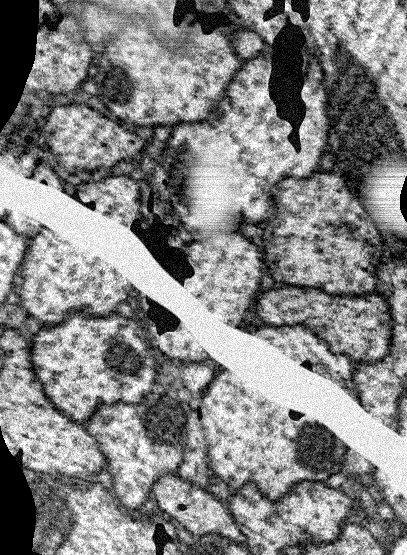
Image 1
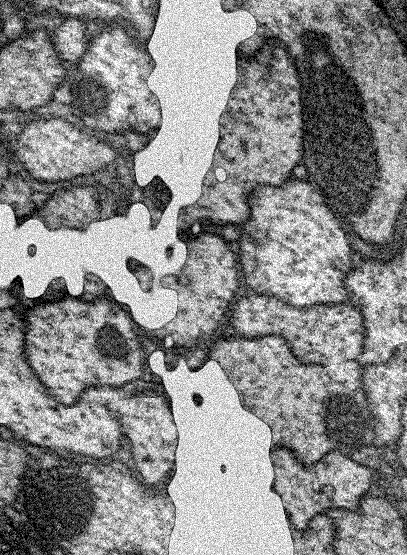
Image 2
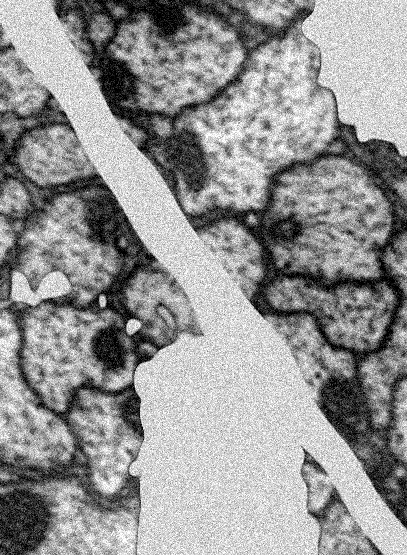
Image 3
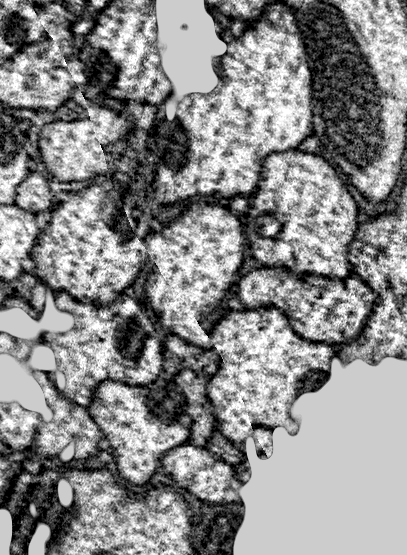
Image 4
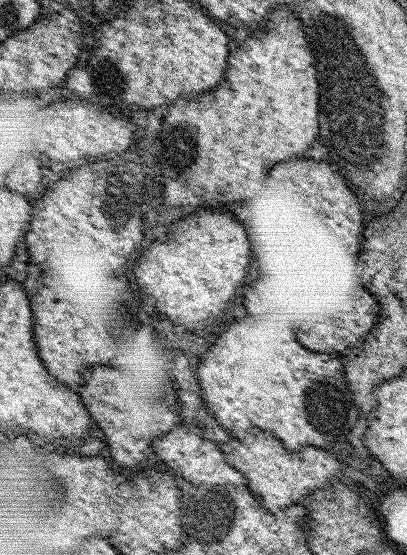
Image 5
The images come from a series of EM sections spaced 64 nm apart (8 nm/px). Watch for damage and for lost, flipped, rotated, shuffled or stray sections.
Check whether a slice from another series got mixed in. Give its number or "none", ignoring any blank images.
none

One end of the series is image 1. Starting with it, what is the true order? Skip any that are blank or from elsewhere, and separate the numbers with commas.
1, 2, 3, 4, 5

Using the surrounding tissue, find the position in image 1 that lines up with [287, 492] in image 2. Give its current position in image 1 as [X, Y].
[253, 522]

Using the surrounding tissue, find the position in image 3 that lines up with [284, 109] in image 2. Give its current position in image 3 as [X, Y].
[318, 94]

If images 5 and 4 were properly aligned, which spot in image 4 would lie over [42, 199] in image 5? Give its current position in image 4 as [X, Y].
[49, 212]

